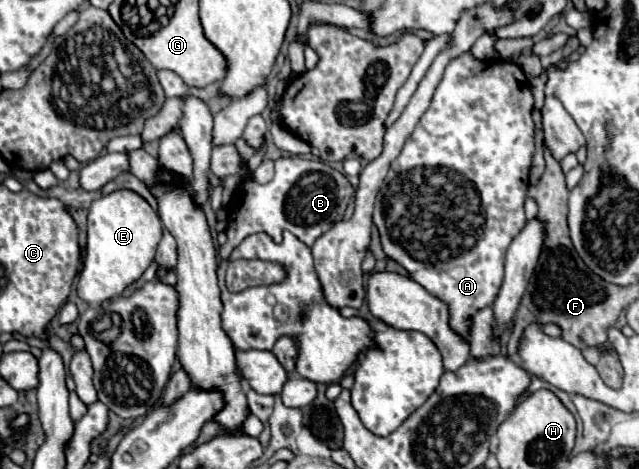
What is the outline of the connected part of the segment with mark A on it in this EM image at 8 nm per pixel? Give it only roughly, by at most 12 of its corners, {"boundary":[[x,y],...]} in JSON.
{"boundary":[[451,61],[377,193],[387,257],[469,337],[523,229],[519,65]]}

